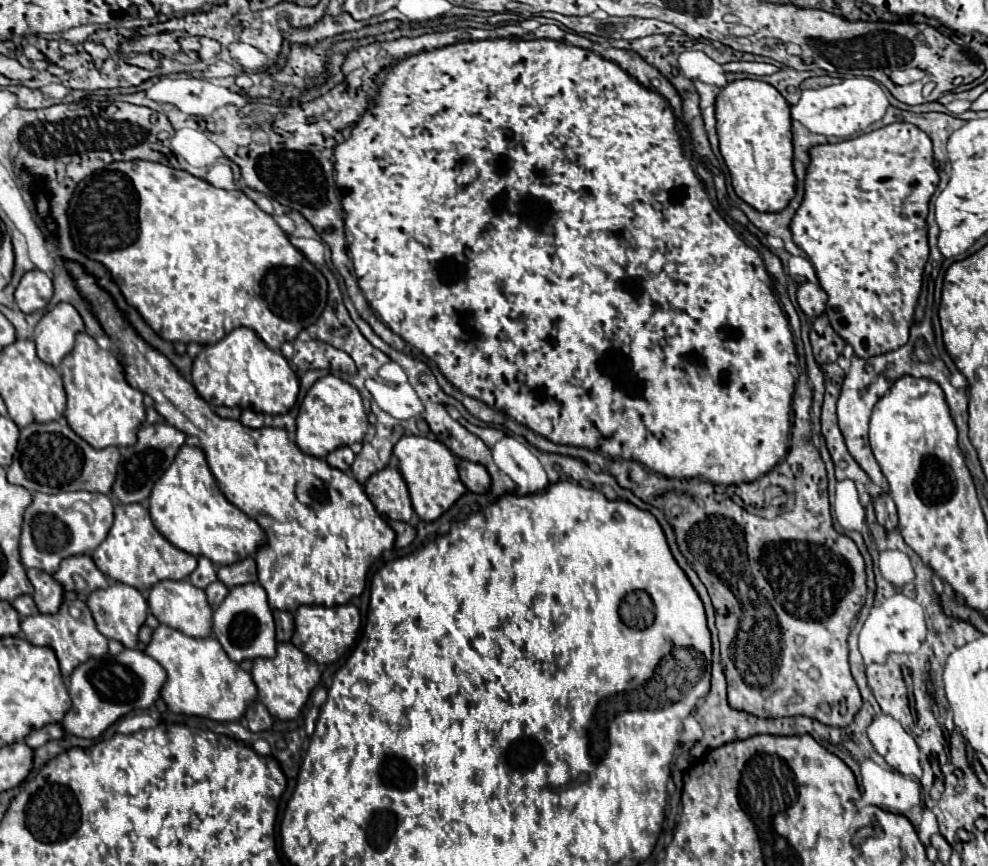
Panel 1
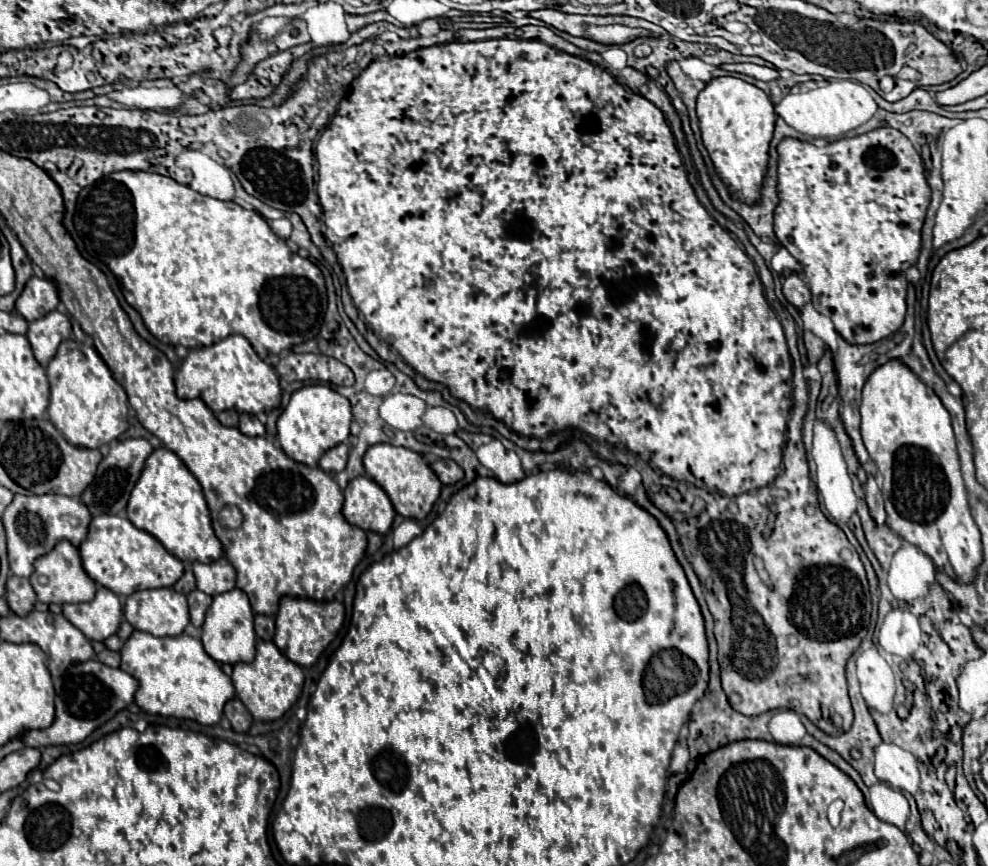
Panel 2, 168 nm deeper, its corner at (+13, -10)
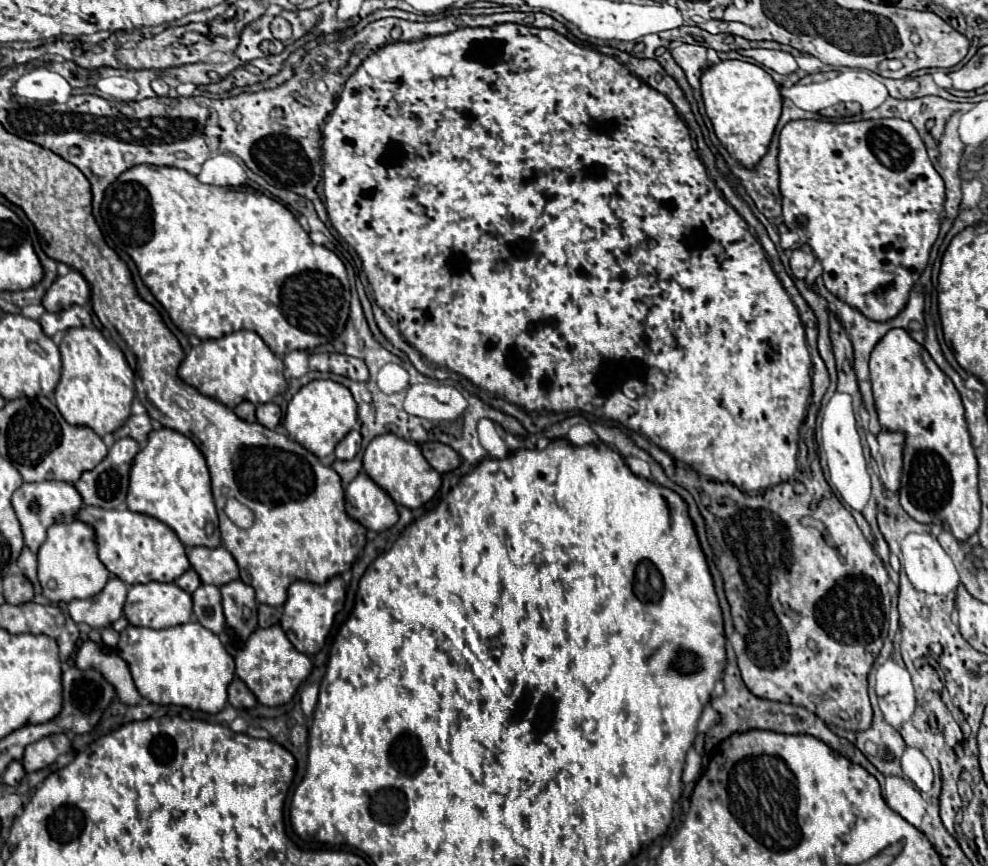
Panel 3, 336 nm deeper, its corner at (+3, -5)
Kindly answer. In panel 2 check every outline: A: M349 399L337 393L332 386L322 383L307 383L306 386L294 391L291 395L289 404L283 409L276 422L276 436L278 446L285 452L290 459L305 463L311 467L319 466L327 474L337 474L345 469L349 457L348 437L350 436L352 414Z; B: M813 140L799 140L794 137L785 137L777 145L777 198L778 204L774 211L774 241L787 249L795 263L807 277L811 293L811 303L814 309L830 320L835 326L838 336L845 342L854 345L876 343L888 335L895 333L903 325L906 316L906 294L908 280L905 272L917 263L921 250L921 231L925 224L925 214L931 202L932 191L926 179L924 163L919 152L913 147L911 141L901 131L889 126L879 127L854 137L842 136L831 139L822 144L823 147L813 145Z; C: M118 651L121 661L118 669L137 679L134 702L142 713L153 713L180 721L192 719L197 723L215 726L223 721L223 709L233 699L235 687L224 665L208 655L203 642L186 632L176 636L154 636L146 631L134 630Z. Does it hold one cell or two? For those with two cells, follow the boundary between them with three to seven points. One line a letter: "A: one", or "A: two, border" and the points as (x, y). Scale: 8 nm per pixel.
A: two, border (346, 443), (343, 441), (329, 448), (318, 460), (318, 465)
B: one
C: one

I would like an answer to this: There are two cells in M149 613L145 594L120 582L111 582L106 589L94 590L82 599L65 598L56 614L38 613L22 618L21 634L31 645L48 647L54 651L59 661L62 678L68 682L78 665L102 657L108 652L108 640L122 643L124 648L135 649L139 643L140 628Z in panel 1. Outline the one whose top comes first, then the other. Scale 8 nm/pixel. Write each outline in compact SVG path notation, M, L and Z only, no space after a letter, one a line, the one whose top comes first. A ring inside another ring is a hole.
M112 581L108 588L94 590L93 593L85 595L85 599L98 632L102 633L108 640L114 639L114 641L122 643L124 648L135 649L137 647L140 628L145 624L146 616L149 613L145 594L130 587L130 585Z
M70 596L65 598L60 610L56 614L38 613L29 617L22 618L21 634L23 638L29 641L31 645L37 647L48 647L54 651L59 661L59 669L62 678L68 682L70 675L78 665L102 657L108 652L108 639L102 633L98 632L97 625L91 616L90 608L87 608L87 602L82 599L72 599Z

